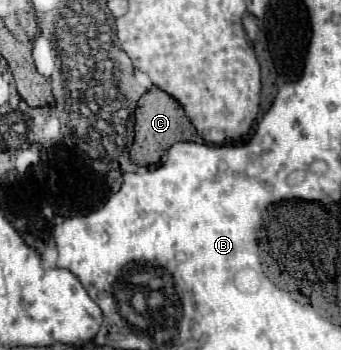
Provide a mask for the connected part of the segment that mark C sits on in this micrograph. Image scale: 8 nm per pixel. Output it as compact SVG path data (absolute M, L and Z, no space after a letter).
M152 86L138 100L138 108L136 108L136 136L134 136L134 144L130 148L130 160L134 164L154 166L154 164L158 164L162 160L164 152L176 140L196 140L196 142L202 142L202 138L198 136L198 132L192 126L190 118L184 114L184 108L170 94L166 94L158 86Z

